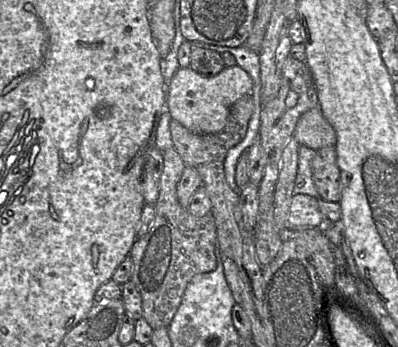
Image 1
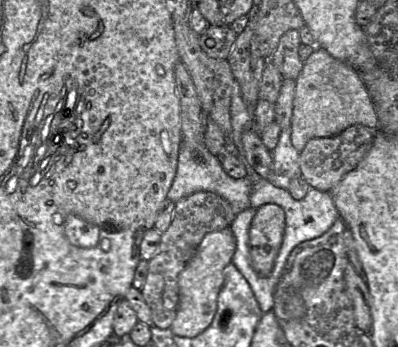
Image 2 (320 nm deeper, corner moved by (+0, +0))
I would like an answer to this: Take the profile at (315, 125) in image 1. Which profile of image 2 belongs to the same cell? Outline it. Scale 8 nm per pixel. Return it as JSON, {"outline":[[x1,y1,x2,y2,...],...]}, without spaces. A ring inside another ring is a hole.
{"outline":[[314,47,296,79,291,120,293,146,301,153,309,140,338,135,356,124,372,129,379,127,376,109,361,73,348,63,334,58,325,49]]}

